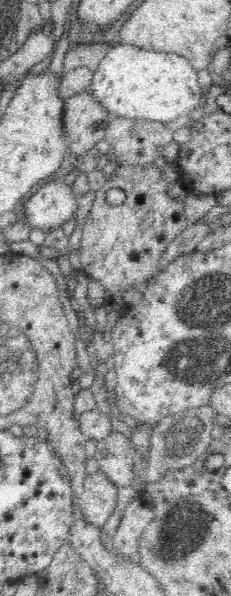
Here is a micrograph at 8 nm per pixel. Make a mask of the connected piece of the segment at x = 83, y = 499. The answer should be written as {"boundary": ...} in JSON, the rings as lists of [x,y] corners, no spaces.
{"boundary":[[[100,469],[87,475],[78,499],[83,518],[102,528],[116,507],[117,490]]]}

